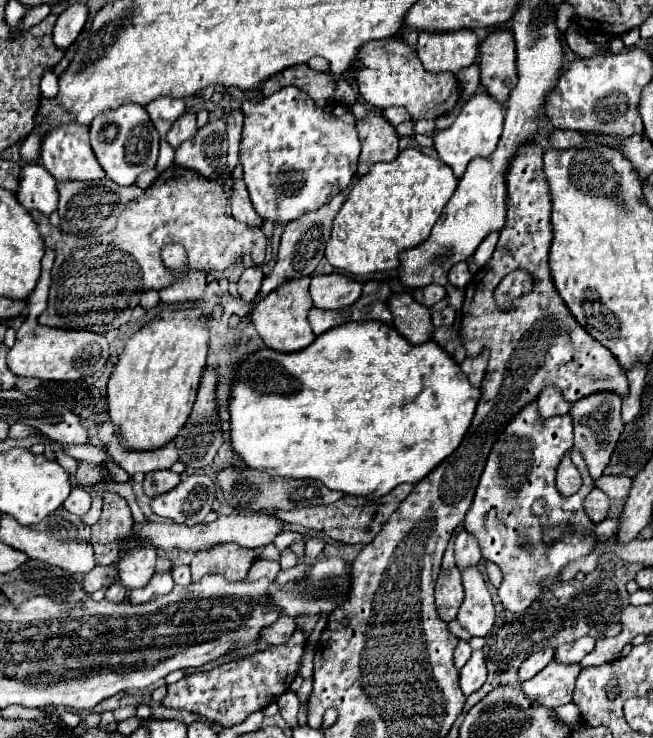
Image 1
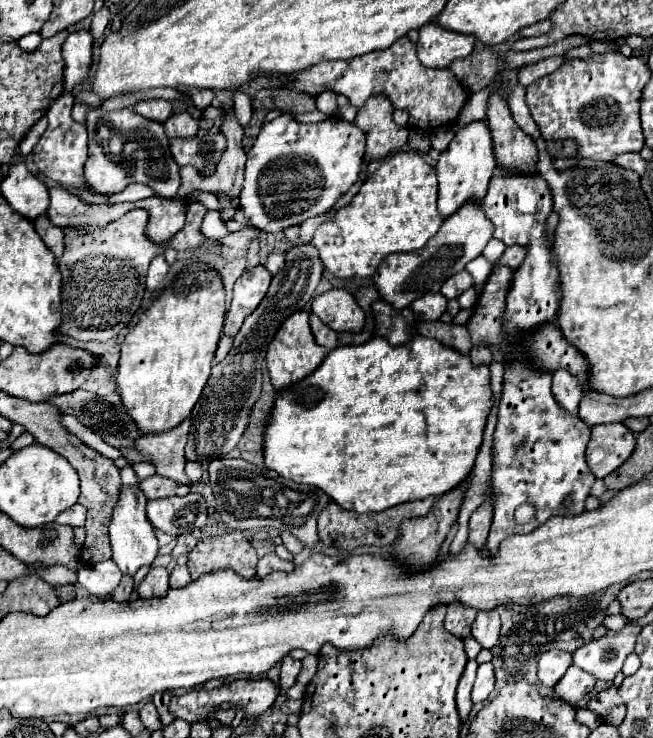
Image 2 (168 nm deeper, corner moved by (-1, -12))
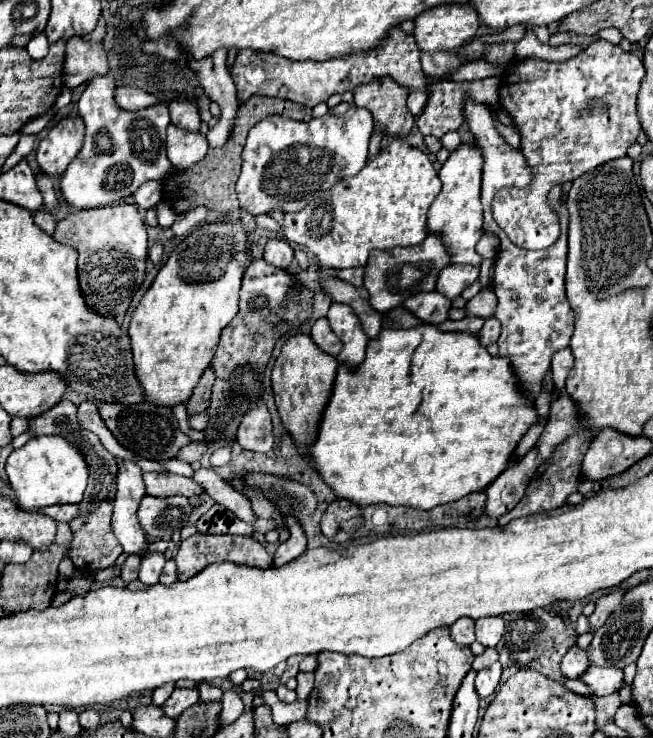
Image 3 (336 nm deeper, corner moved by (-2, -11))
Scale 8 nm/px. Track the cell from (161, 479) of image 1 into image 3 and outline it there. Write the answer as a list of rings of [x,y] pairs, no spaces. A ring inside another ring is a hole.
[[[146,473],[144,483],[146,493],[152,497],[172,497],[172,495],[194,497],[202,493],[202,487],[194,479],[180,477],[174,473]]]

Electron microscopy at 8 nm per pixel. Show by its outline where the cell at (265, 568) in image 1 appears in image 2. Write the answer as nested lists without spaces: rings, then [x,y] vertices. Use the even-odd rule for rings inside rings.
[[[273,552],[273,554],[267,554],[267,556],[263,556],[263,558],[259,560],[257,576],[267,576],[267,574],[271,574],[271,572],[275,572],[275,570],[291,572],[293,568],[295,568],[293,562],[289,562],[289,560],[281,560],[281,558]]]

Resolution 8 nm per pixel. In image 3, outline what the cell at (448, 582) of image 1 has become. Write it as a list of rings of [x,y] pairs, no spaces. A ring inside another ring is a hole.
[[[468,617],[458,619],[456,623],[450,625],[450,635],[460,645],[472,645],[476,641],[474,639],[474,621]]]

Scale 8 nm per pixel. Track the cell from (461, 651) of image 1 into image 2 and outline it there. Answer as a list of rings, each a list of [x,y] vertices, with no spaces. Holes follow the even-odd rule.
[[[469,660],[465,672],[463,672],[461,680],[459,680],[459,686],[457,686],[457,712],[459,712],[461,722],[467,722],[469,712],[471,712],[471,708],[473,708],[471,688],[473,688],[473,682],[475,682],[477,666],[479,666],[479,664],[477,664],[475,660]]]

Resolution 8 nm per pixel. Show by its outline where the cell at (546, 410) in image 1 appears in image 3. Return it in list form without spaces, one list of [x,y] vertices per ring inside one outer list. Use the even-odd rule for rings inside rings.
[[[566,347],[552,357],[552,381],[554,381],[554,387],[564,395],[568,395],[568,391],[564,391],[564,383],[570,369],[572,369],[572,353]]]

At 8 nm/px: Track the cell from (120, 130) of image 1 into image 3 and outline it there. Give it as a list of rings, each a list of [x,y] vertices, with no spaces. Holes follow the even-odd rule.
[[[112,75],[92,77],[86,83],[78,101],[80,117],[86,123],[86,137],[82,151],[62,175],[62,195],[78,209],[108,207],[124,197],[130,197],[142,183],[164,183],[176,169],[166,157],[166,129],[170,125],[168,107],[164,101],[156,107],[140,111],[124,111],[114,101],[115,78]]]

